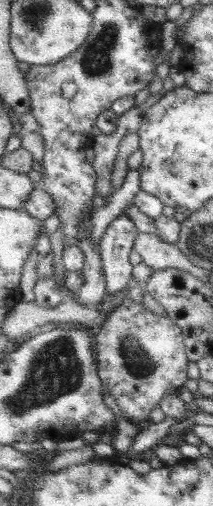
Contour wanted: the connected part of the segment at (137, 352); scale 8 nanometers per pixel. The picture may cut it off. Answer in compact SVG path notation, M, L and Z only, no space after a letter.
M129 295L112 309L107 324L96 336L99 342L99 374L127 419L149 425L151 412L159 408L167 394L179 392L189 382L189 361L181 326L170 316L162 316L135 302Z

